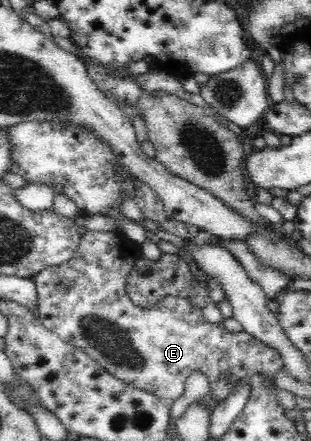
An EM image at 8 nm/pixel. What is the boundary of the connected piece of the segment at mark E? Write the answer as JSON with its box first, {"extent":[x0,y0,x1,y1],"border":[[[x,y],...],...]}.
{"extent":[32,231,283,402],"border":[[[86,231],[70,260],[62,265],[43,269],[32,279],[38,291],[37,317],[44,328],[84,351],[103,371],[125,384],[172,400],[182,396],[186,380],[192,372],[202,372],[206,376],[208,392],[218,402],[234,392],[236,387],[249,384],[252,376],[264,375],[266,379],[274,381],[274,374],[283,368],[281,356],[276,350],[246,331],[229,331],[222,321],[206,321],[203,310],[192,305],[186,298],[166,296],[150,309],[142,309],[132,303],[124,288],[127,277],[141,258],[141,247],[131,242],[124,232]]]}

